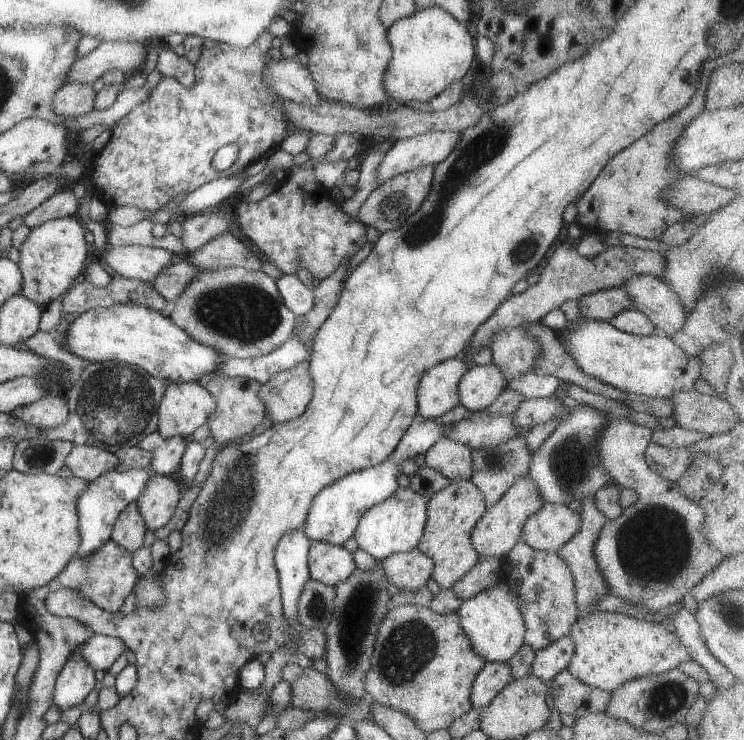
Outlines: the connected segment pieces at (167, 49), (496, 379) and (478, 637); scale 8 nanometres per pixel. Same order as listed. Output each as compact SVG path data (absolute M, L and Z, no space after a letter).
M160 42L156 70L162 74L162 77L178 80L181 86L190 87L194 84L195 65L188 62L186 57L175 54L173 48L165 42Z
M494 364L472 365L458 384L460 404L474 412L484 411L508 387L508 382Z
M499 583L490 590L464 600L456 613L472 650L487 662L509 663L523 645L527 628L518 610L518 600L510 594L510 590L508 584Z

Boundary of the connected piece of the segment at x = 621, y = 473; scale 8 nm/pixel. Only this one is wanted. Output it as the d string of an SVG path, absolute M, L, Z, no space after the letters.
M611 419L610 426L600 434L596 442L596 450L600 460L604 462L604 472L610 472L619 488L634 489L638 494L638 501L623 510L616 519L604 524L596 546L596 562L606 578L606 586L610 595L624 598L624 600L647 607L656 611L663 606L681 601L684 595L699 584L712 570L724 562L726 555L714 549L704 533L704 508L696 500L690 500L680 489L676 481L666 480L660 474L653 472L646 463L645 451L651 444L653 430L632 424L626 419Z

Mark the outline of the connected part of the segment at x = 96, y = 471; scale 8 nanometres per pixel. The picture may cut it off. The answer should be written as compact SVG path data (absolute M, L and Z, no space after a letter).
M75 445L66 456L65 465L74 477L90 483L107 471L116 469L118 458L104 447Z

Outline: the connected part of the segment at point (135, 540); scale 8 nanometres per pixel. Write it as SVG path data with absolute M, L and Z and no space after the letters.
M135 502L126 506L125 510L116 518L112 528L111 540L120 548L128 550L130 554L144 547L147 528L138 512Z

